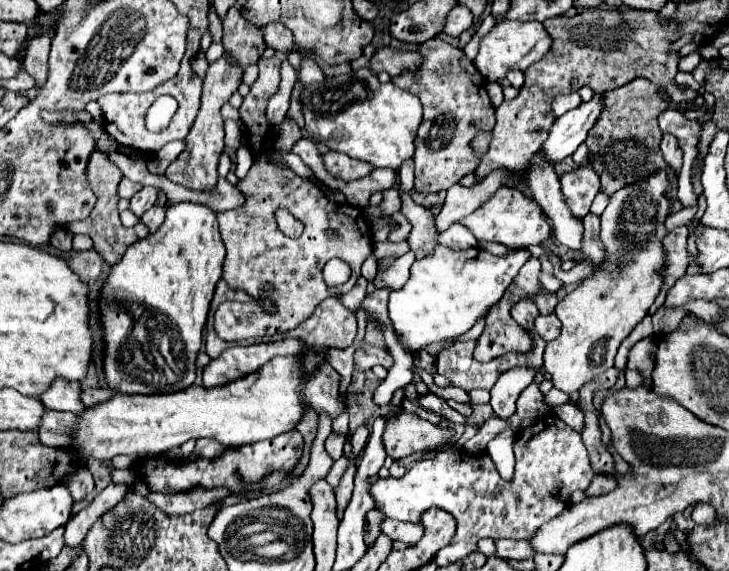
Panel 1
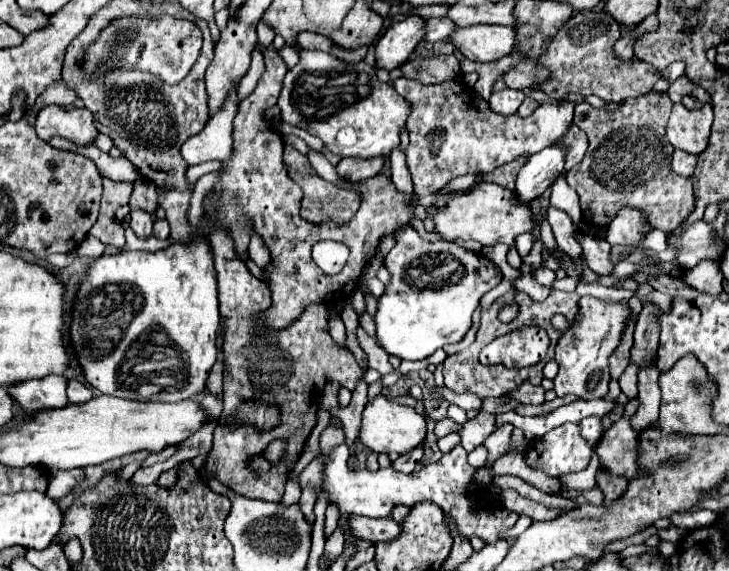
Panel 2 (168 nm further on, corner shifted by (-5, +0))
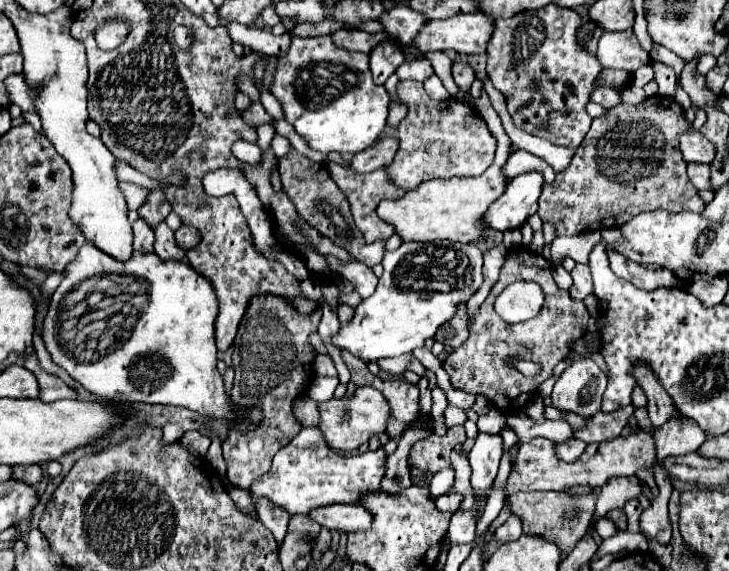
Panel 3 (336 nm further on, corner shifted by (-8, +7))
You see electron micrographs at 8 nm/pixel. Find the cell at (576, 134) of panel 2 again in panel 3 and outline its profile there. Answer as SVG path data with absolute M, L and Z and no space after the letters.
M548 4L536 12L520 12L508 20L496 20L486 48L486 72L494 88L506 96L516 128L574 150L590 128L592 118L586 106L602 72L598 58L576 40L580 26L582 18L574 10Z

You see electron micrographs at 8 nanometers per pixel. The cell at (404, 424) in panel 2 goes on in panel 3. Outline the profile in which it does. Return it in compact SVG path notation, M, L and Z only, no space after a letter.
M360 386L352 396L344 398L332 398L328 402L318 404L320 410L320 422L318 428L322 430L322 436L326 444L334 450L358 450L360 446L368 444L372 436L382 436L386 430L386 422L390 420L390 406L384 400L382 392L372 386Z

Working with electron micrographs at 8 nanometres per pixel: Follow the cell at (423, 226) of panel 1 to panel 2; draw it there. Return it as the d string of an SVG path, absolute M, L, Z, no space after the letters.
M397 147L397 151L393 151L393 155L389 155L389 161L391 161L391 181L395 183L397 191L401 191L405 195L413 195L411 173L405 163L405 153L401 151L401 147Z

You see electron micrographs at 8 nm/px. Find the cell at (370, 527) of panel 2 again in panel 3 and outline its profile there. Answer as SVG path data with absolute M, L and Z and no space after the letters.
M330 504L312 510L308 516L328 530L356 532L366 530L372 524L372 514L364 512L364 508L358 504Z

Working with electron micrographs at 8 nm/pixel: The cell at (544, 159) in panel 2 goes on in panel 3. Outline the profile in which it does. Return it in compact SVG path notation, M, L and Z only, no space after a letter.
M528 172L516 176L504 190L504 194L492 202L488 212L478 220L484 230L514 230L520 228L538 210L538 196L544 184L542 174Z

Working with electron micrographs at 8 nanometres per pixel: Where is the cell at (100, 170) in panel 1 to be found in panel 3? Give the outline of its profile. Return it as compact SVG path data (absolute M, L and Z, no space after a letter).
M120 182L120 190L122 190L130 210L138 210L138 206L142 206L146 202L146 196L148 196L146 188L140 188L140 186L130 184L130 182Z

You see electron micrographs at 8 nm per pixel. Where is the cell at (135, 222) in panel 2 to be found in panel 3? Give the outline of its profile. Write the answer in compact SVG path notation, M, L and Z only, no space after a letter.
M136 220L132 224L134 230L134 250L136 252L154 252L154 230L148 228L148 224L144 224L144 220Z

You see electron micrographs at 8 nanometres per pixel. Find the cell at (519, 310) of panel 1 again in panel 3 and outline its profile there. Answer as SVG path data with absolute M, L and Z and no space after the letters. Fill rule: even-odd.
M516 248L516 250L508 252L506 262L500 270L500 278L494 284L490 296L482 302L478 312L470 318L468 340L442 362L442 368L448 372L454 388L470 392L470 394L482 394L502 414L510 414L510 412L524 408L536 396L538 386L546 378L550 378L554 366L562 358L568 356L568 342L584 336L588 320L590 320L590 316L588 316L584 302L574 302L568 296L568 292L562 292L556 288L556 284L552 280L552 262L526 248ZM516 280L534 280L544 290L546 300L536 318L520 322L520 324L506 324L494 312L494 300L506 284L516 282ZM522 354L526 354L526 360L534 360L542 366L538 376L522 376L514 368L504 366L506 358L522 356Z

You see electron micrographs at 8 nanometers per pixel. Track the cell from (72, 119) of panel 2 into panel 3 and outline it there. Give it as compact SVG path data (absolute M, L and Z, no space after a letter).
M12 74L4 80L4 86L8 90L8 96L10 96L10 102L20 106L22 110L28 110L28 112L34 112L32 108L32 90L24 84L24 78L22 74Z

